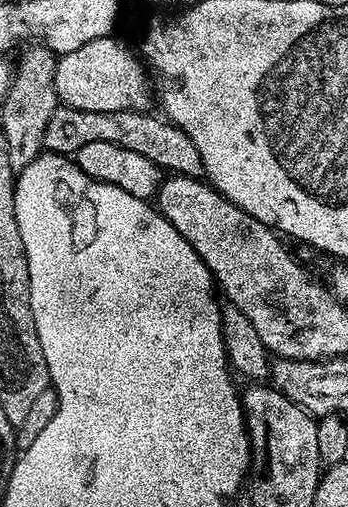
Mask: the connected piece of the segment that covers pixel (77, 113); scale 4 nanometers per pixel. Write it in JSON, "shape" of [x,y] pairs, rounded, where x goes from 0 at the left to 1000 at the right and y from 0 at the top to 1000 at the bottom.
{"shape":[[[172,205],[164,207],[155,229],[144,229],[132,288],[147,302],[207,308],[224,292],[236,292],[236,284],[261,284],[267,276],[339,284],[351,292],[374,292],[374,300],[399,300],[420,308],[420,316],[443,316],[463,337],[532,343],[537,351],[575,351],[586,343],[586,325],[569,292],[557,292],[557,276],[546,276],[529,254],[503,249],[480,231],[457,231],[445,233],[437,221],[411,217],[247,221]]]}

